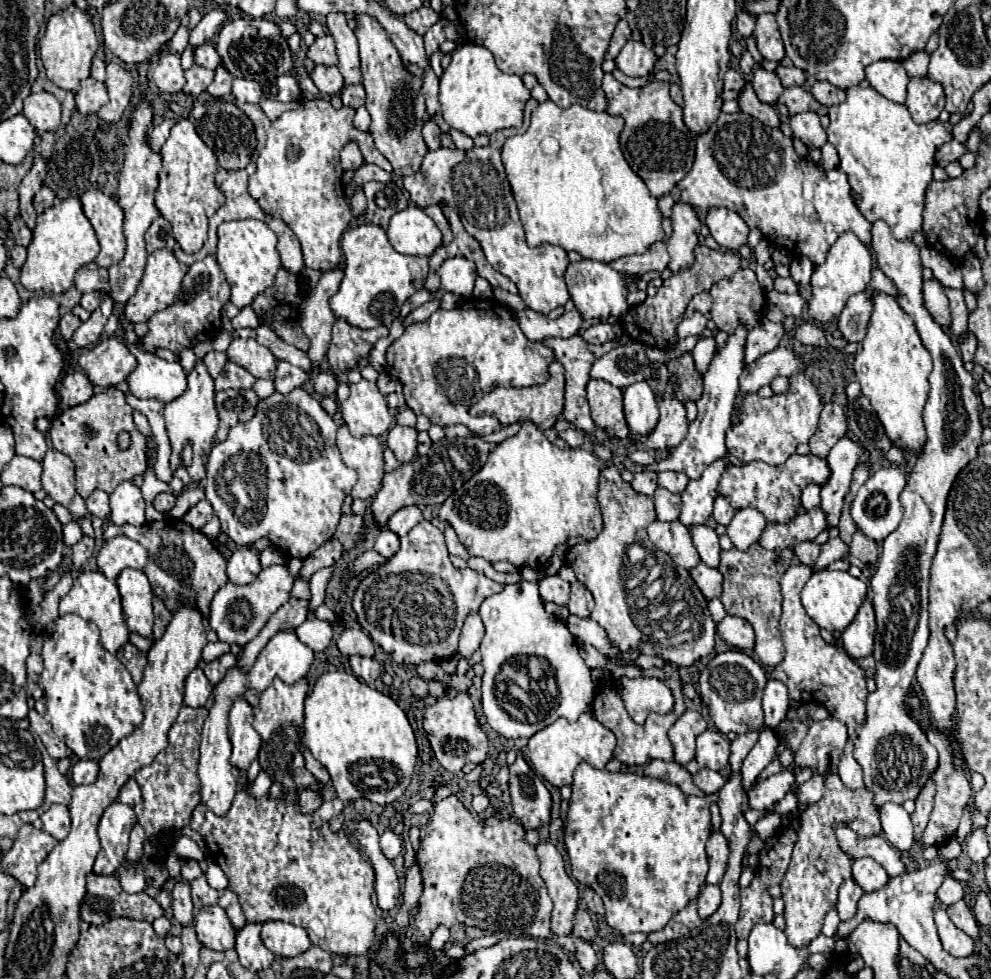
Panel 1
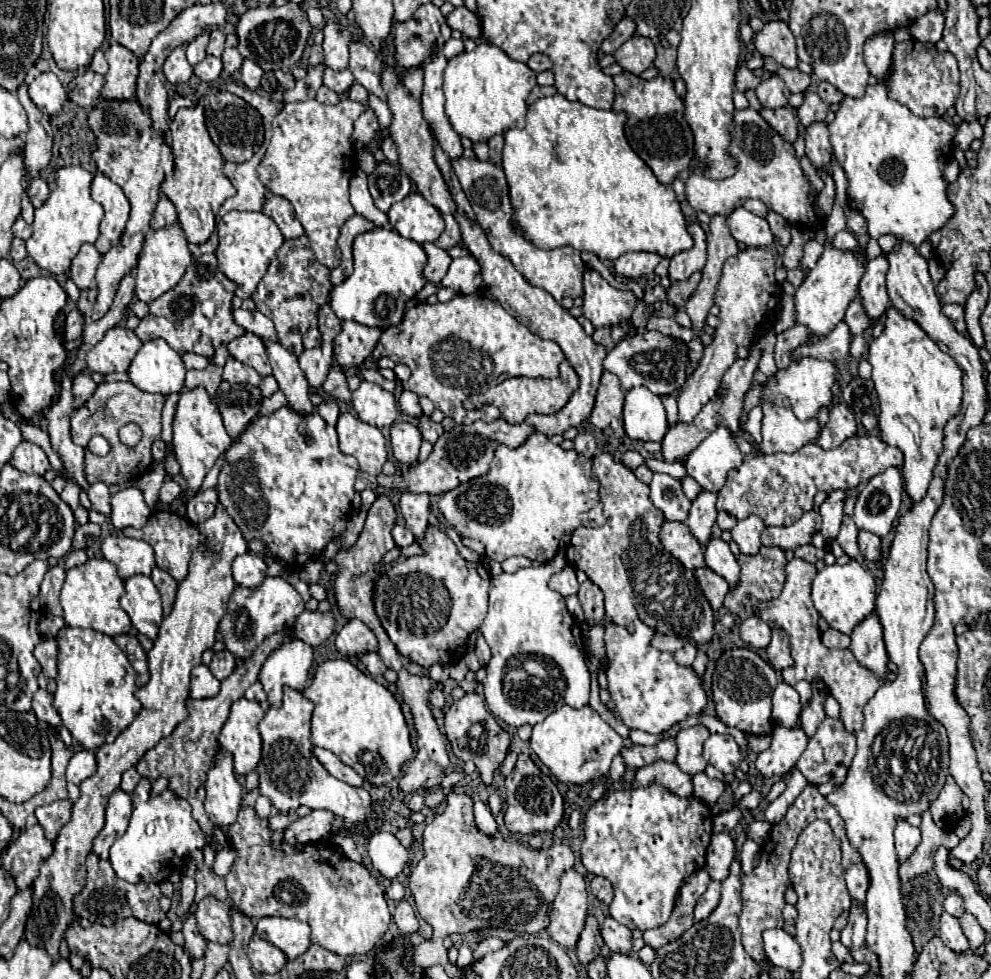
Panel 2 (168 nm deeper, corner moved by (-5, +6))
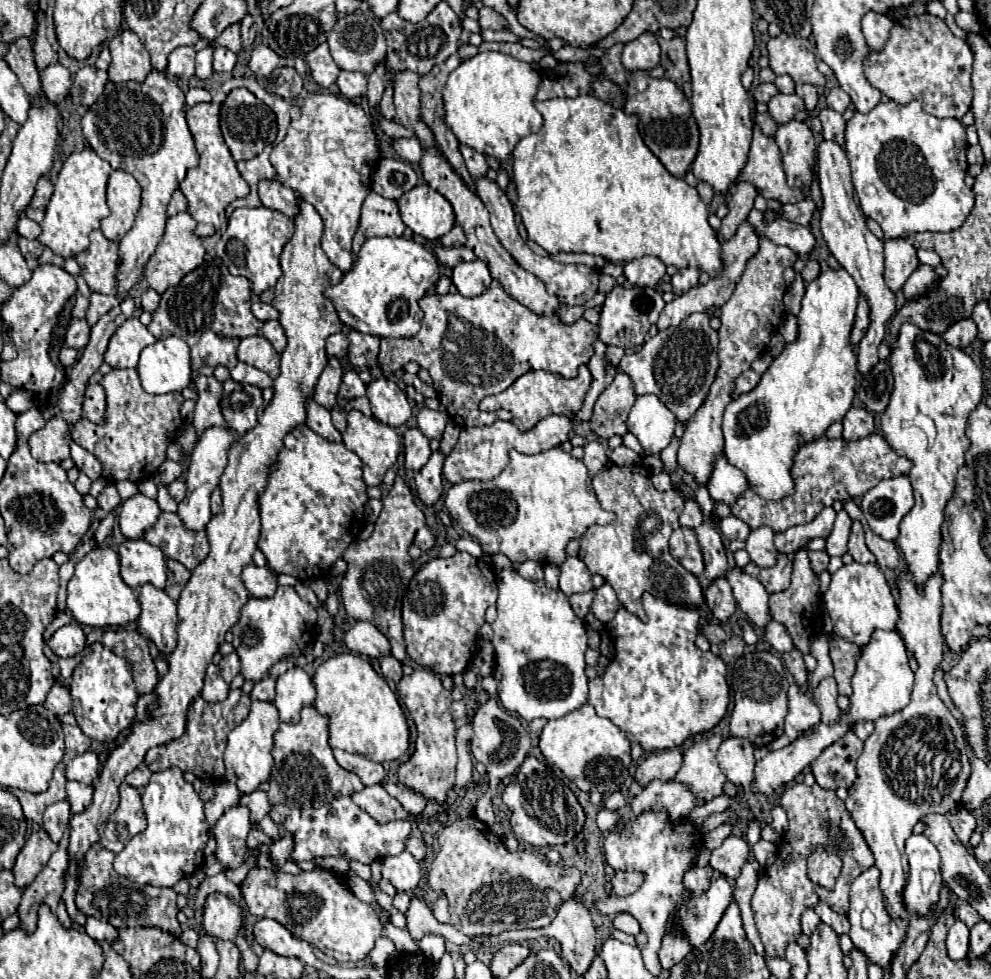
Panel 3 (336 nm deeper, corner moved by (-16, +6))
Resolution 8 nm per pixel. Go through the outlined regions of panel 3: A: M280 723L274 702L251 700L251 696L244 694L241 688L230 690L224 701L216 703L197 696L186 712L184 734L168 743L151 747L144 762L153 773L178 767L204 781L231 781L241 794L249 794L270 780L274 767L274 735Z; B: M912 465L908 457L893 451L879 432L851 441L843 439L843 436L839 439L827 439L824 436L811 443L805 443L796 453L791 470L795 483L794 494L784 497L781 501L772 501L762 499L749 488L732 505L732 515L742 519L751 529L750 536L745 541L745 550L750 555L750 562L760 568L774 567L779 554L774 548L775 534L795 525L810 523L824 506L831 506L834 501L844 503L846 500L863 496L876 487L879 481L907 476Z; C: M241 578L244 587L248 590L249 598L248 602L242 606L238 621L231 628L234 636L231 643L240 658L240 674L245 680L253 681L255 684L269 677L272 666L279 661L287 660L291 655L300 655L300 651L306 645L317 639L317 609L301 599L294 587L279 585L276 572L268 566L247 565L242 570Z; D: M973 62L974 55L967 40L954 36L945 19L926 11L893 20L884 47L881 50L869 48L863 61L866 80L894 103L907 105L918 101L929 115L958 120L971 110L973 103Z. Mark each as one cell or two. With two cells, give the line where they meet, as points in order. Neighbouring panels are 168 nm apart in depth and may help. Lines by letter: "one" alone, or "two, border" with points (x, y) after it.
A: two, border (251, 700), (247, 715), (226, 738), (225, 749), (222, 755), (225, 779)
B: two, border (751, 530), (764, 525), (768, 526), (775, 533)
C: two, border (279, 585), (271, 596), (266, 598), (249, 597)
D: one

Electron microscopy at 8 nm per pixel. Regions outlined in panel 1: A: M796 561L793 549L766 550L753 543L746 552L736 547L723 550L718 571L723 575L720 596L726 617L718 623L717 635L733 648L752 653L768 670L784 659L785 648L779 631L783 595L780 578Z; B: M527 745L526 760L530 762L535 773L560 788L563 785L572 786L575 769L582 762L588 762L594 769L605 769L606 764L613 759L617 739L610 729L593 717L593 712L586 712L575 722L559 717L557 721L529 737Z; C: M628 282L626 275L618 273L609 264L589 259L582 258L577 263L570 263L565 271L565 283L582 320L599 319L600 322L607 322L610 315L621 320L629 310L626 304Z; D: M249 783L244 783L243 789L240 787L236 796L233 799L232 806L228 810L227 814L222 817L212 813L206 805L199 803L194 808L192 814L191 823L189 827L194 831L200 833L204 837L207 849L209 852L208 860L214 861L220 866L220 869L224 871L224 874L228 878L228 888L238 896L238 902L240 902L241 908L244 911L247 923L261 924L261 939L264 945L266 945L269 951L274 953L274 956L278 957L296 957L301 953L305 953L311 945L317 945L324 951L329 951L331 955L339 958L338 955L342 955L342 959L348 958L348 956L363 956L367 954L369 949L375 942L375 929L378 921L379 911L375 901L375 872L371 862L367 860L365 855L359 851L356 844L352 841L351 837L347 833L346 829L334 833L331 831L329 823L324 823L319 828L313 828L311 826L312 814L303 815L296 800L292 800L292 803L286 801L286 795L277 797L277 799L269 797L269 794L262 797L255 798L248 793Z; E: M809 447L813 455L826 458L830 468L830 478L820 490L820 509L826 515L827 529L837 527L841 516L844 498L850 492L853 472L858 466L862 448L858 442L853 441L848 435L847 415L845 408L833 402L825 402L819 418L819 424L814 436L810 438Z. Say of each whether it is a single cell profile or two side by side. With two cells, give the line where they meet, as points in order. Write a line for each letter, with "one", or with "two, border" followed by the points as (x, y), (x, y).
A: two, border (726, 614), (734, 614), (743, 618), (753, 628), (755, 638), (752, 652)
B: one
C: one
D: two, border (261, 924), (267, 920), (283, 920), (296, 924), (306, 931), (312, 944)
E: two, border (847, 435), (842, 436), (831, 447), (826, 457)

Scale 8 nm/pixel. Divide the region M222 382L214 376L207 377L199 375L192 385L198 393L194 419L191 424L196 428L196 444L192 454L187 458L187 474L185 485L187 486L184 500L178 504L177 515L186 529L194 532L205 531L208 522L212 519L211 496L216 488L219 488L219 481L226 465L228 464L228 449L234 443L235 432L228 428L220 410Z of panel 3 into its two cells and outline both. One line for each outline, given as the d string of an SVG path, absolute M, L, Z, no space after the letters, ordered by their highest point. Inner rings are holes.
M199 375L192 385L198 393L194 419L191 424L196 428L196 442L203 433L213 427L229 429L220 410L222 382L214 376Z
M213 427L205 431L202 437L196 442L192 454L187 458L187 474L185 485L187 486L184 500L178 504L177 515L186 529L194 532L205 531L208 522L212 519L211 496L216 488L219 488L219 481L226 465L228 464L228 449L234 443L235 432L229 429Z

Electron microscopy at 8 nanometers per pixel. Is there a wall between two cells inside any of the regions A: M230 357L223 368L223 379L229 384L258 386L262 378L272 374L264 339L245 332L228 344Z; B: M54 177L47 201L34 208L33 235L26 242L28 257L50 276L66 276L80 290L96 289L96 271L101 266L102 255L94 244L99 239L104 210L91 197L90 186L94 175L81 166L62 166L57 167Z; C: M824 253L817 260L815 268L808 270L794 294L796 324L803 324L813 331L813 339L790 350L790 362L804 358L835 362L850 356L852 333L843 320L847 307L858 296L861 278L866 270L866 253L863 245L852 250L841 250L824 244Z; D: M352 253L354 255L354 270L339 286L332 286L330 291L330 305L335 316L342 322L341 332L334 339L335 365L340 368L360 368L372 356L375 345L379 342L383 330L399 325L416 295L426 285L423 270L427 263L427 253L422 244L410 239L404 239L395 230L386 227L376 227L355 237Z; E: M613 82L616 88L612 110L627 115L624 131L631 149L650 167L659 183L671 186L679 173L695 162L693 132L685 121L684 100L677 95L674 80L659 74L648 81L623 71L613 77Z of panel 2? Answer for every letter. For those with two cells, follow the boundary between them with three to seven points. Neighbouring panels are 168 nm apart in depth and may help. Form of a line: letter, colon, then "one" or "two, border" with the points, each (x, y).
A: two, border (230, 357), (232, 356), (250, 366), (261, 378)
B: two, border (93, 244), (85, 243), (80, 248), (74, 255), (66, 275)
C: two, border (841, 320), (826, 334), (813, 338)
D: two, border (341, 321), (346, 319), (355, 320), (367, 326), (378, 326), (382, 330)
E: one

